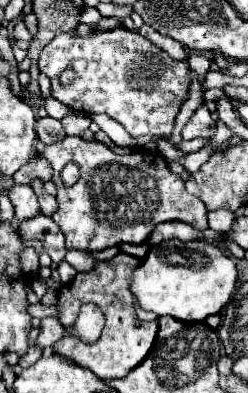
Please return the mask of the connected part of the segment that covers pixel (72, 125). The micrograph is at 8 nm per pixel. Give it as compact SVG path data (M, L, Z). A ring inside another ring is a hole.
M70 112L68 116L62 118L62 126L64 126L64 132L66 134L72 134L72 136L78 136L82 130L86 130L90 126L90 116L84 114L84 112Z

